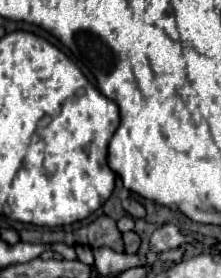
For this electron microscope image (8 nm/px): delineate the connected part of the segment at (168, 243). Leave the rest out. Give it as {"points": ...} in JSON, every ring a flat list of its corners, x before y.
{"points":[[166,223,162,227,158,227,152,237,150,237,150,243,152,247,162,253,162,251,170,251,170,249,176,249,184,243,190,243,190,237,182,233,182,229,178,225,172,225,172,223]]}

